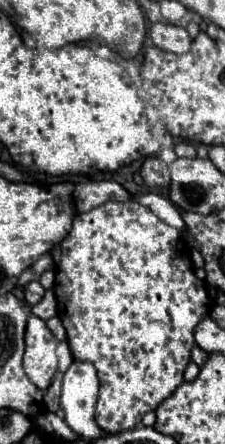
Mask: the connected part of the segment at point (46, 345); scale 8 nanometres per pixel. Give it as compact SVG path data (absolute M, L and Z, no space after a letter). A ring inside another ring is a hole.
M30 315L28 325L26 325L26 351L24 351L24 371L28 379L38 387L38 389L48 389L56 369L58 369L58 359L56 359L56 345L58 341L54 335L48 331L46 323Z

